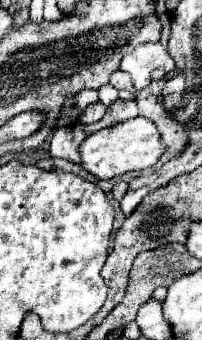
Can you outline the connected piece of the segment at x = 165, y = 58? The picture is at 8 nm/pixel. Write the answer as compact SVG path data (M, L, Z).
M157 41L139 45L133 53L123 57L119 69L127 71L133 77L133 85L137 85L137 91L141 91L151 83L151 73L155 69L163 69L165 73L169 73L171 69L175 69L175 61L171 61L167 47Z

